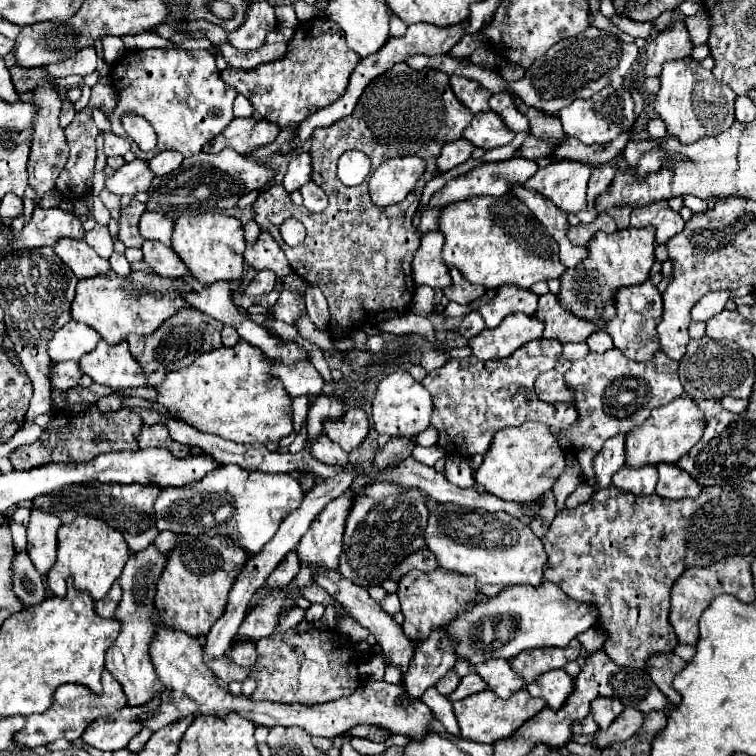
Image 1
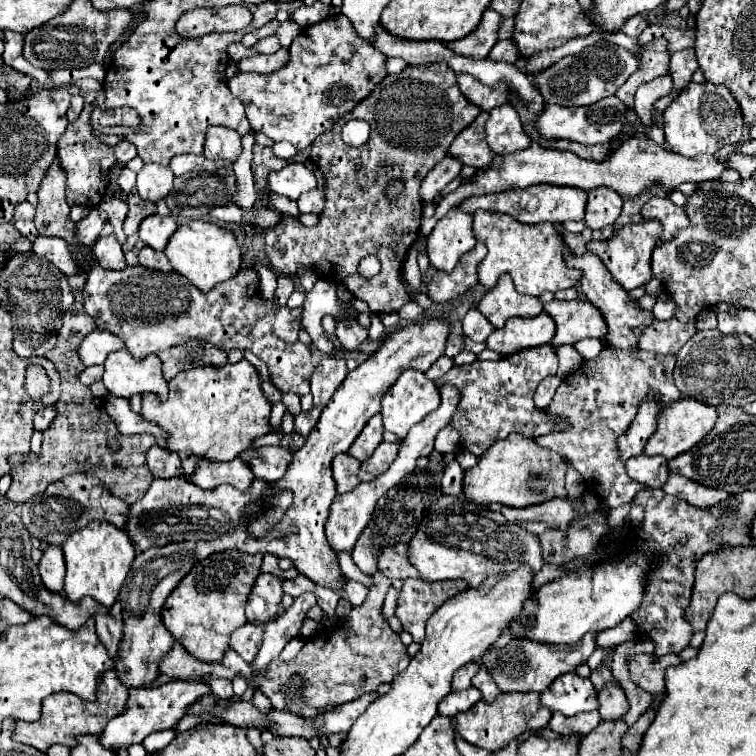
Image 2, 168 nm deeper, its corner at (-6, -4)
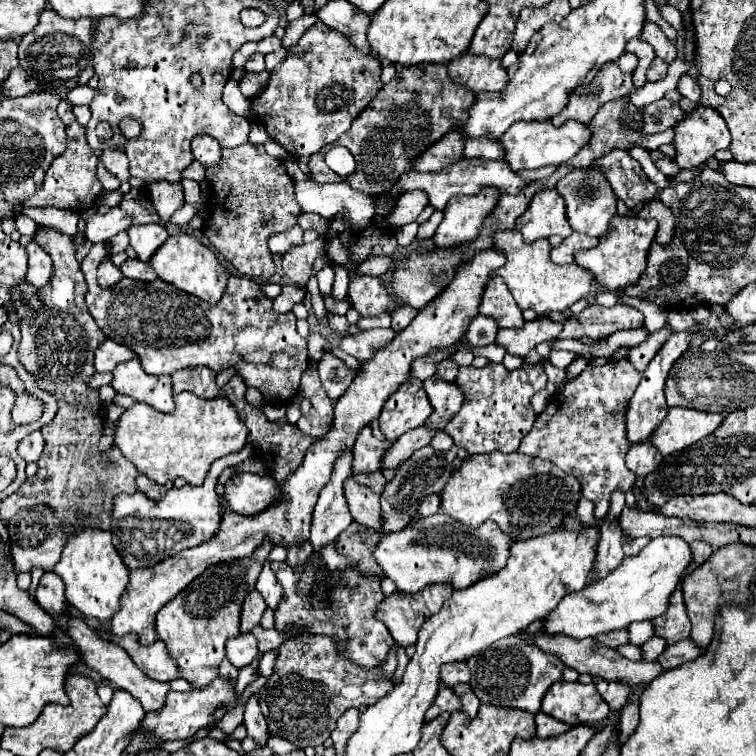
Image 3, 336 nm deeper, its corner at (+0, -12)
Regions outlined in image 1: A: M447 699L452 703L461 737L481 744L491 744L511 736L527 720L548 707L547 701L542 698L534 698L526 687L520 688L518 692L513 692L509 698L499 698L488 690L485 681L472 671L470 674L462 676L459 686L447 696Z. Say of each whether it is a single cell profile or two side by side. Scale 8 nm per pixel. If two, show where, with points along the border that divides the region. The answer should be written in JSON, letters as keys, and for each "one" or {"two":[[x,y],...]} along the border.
{"A":{"two":[[487,689],[482,689],[452,703]]}}

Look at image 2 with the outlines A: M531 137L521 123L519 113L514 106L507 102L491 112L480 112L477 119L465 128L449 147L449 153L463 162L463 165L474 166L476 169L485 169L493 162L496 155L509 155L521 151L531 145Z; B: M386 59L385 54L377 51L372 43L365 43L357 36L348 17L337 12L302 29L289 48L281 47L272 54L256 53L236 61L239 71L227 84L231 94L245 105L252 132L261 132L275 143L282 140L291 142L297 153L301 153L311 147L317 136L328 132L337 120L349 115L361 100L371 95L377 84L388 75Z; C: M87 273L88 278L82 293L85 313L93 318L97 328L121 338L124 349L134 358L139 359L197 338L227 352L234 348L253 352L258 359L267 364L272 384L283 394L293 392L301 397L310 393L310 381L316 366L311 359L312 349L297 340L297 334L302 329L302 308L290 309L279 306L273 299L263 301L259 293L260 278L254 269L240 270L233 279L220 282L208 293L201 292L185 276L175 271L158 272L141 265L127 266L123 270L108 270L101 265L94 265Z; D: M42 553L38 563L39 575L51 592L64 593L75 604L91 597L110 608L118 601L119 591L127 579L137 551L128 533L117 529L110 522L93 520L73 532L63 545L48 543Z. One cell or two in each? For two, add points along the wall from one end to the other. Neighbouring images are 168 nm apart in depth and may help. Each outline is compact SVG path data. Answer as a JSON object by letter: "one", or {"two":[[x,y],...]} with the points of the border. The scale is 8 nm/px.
{"A":{"two":[[489,112],[488,119],[484,123],[484,132],[489,147],[496,154]]},"B":{"two":[[289,48],[288,61],[275,71],[269,73],[256,71],[238,73]]},"C":"one","D":{"two":[[62,545],[61,548],[65,562],[62,592]]}}

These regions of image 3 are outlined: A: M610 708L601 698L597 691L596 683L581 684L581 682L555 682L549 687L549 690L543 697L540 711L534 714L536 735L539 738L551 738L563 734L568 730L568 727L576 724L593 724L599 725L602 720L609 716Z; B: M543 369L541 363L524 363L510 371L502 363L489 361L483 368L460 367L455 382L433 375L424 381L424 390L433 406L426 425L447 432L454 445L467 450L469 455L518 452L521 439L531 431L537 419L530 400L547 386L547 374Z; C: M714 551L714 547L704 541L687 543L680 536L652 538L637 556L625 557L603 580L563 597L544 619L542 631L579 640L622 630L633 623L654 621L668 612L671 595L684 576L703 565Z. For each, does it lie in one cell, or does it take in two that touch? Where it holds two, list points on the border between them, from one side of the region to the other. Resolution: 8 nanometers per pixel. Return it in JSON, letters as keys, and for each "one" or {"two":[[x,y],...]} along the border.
{"A":{"two":[[540,711],[542,710],[570,725]]},"B":{"two":[[454,382],[462,393],[463,399],[459,409],[447,421],[444,429]]},"C":{"two":[[690,543],[689,547],[693,558],[685,571],[686,574]]}}

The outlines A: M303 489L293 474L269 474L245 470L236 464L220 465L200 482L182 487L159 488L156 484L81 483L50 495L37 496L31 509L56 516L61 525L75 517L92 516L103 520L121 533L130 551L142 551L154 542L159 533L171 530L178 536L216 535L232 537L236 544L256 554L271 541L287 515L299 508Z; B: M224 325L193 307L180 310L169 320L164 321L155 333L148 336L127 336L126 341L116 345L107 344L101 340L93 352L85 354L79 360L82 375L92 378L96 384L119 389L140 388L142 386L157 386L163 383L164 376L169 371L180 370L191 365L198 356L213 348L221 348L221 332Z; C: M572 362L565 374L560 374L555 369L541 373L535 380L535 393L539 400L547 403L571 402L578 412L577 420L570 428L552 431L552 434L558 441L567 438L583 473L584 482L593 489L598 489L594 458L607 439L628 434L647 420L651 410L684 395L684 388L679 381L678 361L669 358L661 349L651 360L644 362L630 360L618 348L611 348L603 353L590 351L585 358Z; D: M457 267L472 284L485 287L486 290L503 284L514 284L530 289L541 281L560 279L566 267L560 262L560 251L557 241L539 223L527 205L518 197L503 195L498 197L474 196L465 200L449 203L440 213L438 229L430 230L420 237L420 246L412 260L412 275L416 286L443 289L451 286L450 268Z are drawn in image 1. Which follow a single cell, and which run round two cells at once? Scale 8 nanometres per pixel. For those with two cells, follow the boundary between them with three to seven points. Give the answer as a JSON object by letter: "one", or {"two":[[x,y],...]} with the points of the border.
{"A":{"two":[[162,488],[153,504],[154,521],[156,528],[160,532]]},"B":{"two":[[126,340],[130,354],[139,364],[148,384]]},"C":{"two":[[564,374],[565,384],[573,393],[571,401]]},"D":{"two":[[437,230],[443,235],[441,256],[443,262],[449,268]]}}

